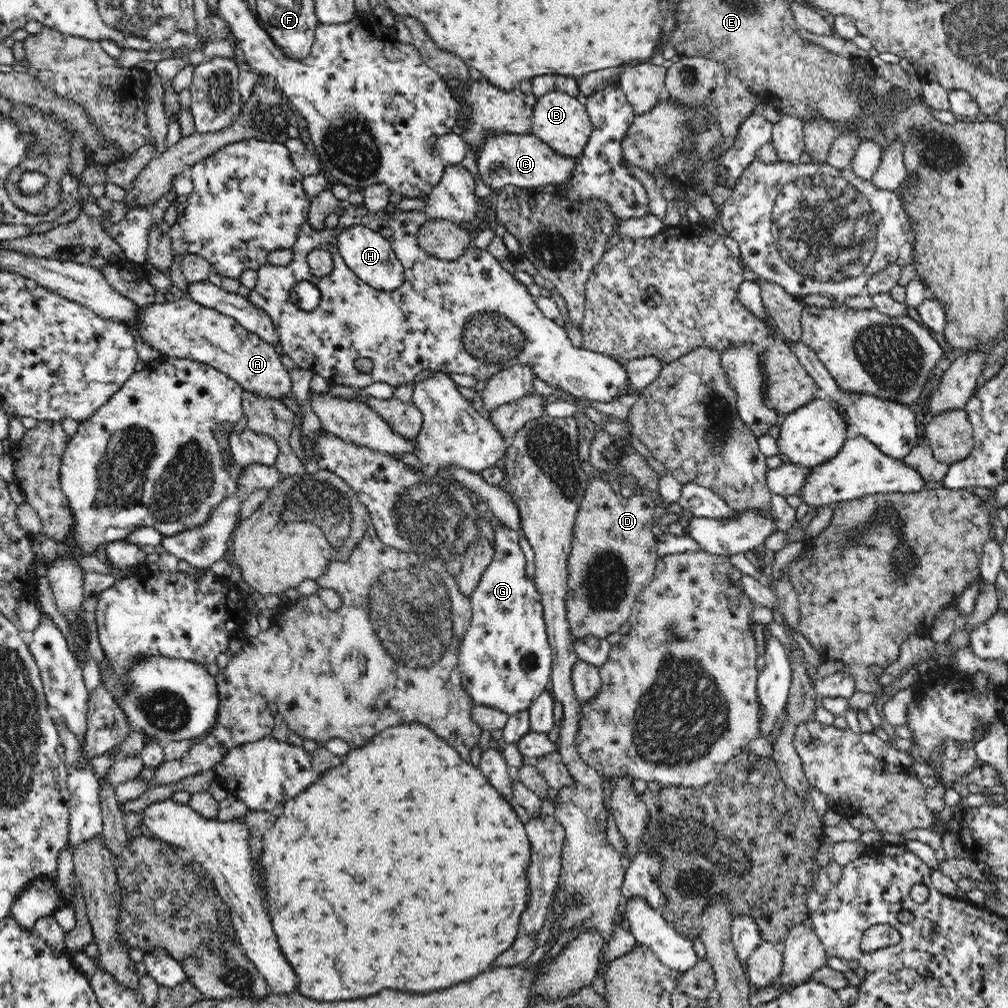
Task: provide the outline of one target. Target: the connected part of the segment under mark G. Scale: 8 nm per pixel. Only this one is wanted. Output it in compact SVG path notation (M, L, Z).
M496 525L494 556L484 570L476 590L470 597L471 614L468 630L461 639L458 656L458 671L462 685L475 705L502 711L508 716L529 711L532 704L546 691L551 678L553 654L550 646L540 593L533 579L526 577L526 559L520 547L520 536L516 530Z

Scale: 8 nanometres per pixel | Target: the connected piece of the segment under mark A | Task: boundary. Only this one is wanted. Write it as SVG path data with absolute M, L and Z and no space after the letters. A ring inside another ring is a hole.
M177 298L172 302L154 302L139 307L137 322L138 332L135 336L144 339L144 342L163 355L211 366L235 380L243 390L253 392L260 398L282 401L284 396L293 396L290 373L282 365L274 347L256 334L251 334L237 320L217 310L202 306L191 298Z

